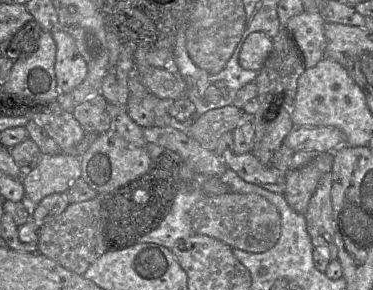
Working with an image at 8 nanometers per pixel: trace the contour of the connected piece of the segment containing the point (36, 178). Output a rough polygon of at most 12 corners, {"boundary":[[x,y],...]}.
{"boundary":[[42,154],[23,174],[34,210],[45,197],[65,193],[81,178],[81,159]]}

